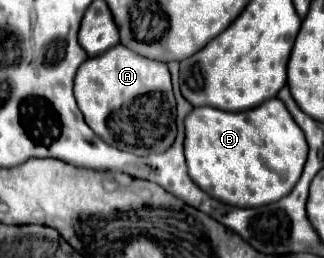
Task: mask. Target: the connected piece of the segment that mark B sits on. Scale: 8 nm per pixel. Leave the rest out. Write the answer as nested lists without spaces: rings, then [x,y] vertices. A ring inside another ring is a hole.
[[[271,98],[261,106],[245,112],[225,112],[211,106],[193,108],[185,118],[185,158],[191,180],[219,202],[229,206],[265,206],[287,196],[301,178],[307,160],[307,142],[301,128],[291,120],[285,104]]]

